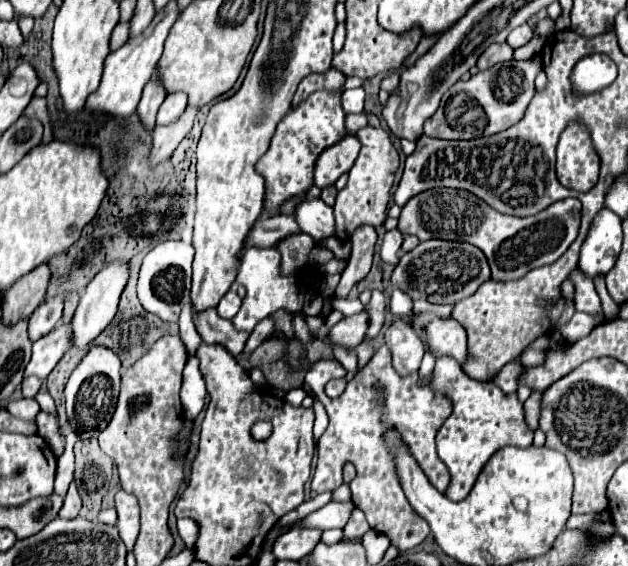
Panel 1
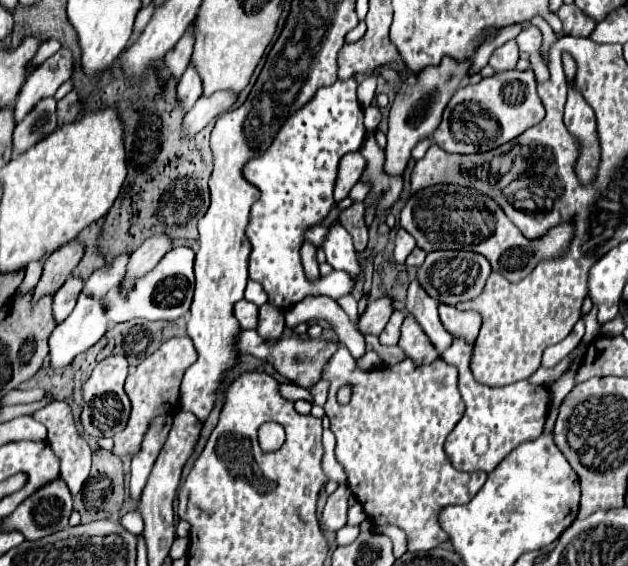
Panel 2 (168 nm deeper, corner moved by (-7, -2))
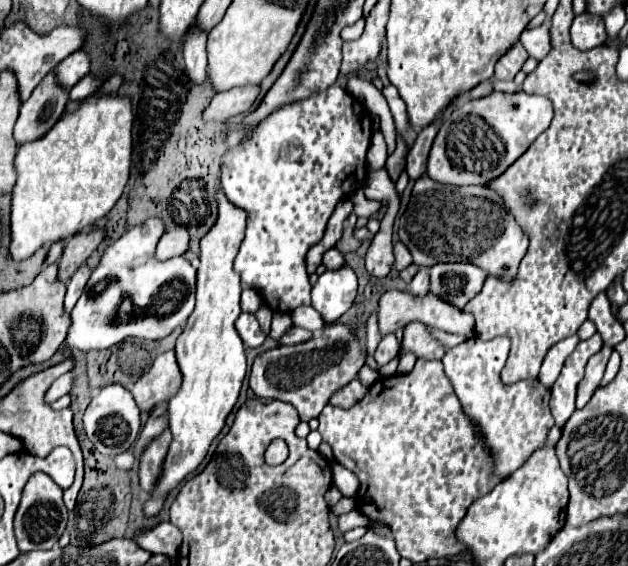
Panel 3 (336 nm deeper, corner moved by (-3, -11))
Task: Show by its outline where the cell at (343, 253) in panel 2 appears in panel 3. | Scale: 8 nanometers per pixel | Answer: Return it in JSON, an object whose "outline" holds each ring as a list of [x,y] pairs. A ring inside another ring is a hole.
{"outline":[[[345,263],[341,269],[327,269],[313,287],[311,305],[323,313],[327,323],[339,319],[353,303],[357,293],[357,275]]]}

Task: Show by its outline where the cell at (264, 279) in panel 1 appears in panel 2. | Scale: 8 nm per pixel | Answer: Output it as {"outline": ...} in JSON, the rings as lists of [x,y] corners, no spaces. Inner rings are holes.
{"outline":[[[355,78],[337,80],[331,86],[319,88],[303,108],[285,120],[271,146],[243,166],[243,178],[261,192],[261,198],[251,208],[247,226],[247,240],[251,244],[249,278],[265,288],[269,304],[277,308],[287,310],[307,296],[329,296],[337,300],[349,294],[355,284],[349,282],[345,272],[331,272],[309,280],[299,254],[305,242],[305,230],[321,224],[333,208],[339,160],[349,152],[357,152],[365,142],[363,106],[355,90]]]}

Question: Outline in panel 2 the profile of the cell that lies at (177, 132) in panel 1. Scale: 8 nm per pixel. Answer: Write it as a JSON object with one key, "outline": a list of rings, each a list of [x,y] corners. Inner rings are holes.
{"outline":[[[227,90],[227,92],[215,92],[213,96],[201,96],[195,106],[187,112],[183,120],[183,130],[189,136],[195,136],[199,130],[203,130],[211,120],[227,112],[237,100],[237,92]]]}

